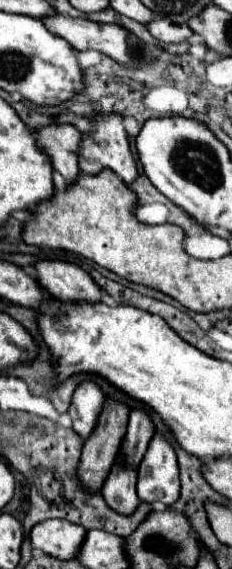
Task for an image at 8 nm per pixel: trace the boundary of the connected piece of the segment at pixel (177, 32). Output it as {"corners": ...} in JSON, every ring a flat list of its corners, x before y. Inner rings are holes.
{"corners":[[161,16,153,18,153,20,147,24,147,30,149,30,157,40,161,40,161,42,183,42,185,38,189,38,189,36,193,34,187,24,177,26,177,24,173,24,173,22,169,22,167,18,161,18]]}

